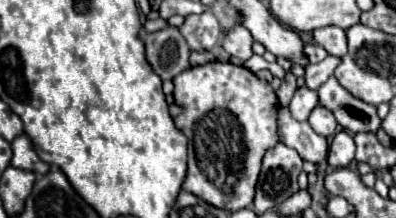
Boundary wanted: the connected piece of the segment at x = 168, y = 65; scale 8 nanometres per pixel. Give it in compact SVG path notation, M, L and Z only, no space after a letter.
M170 23L156 33L146 33L144 45L148 63L164 81L174 79L178 73L190 67L190 49L186 45L186 39L182 37L180 29L172 27Z

